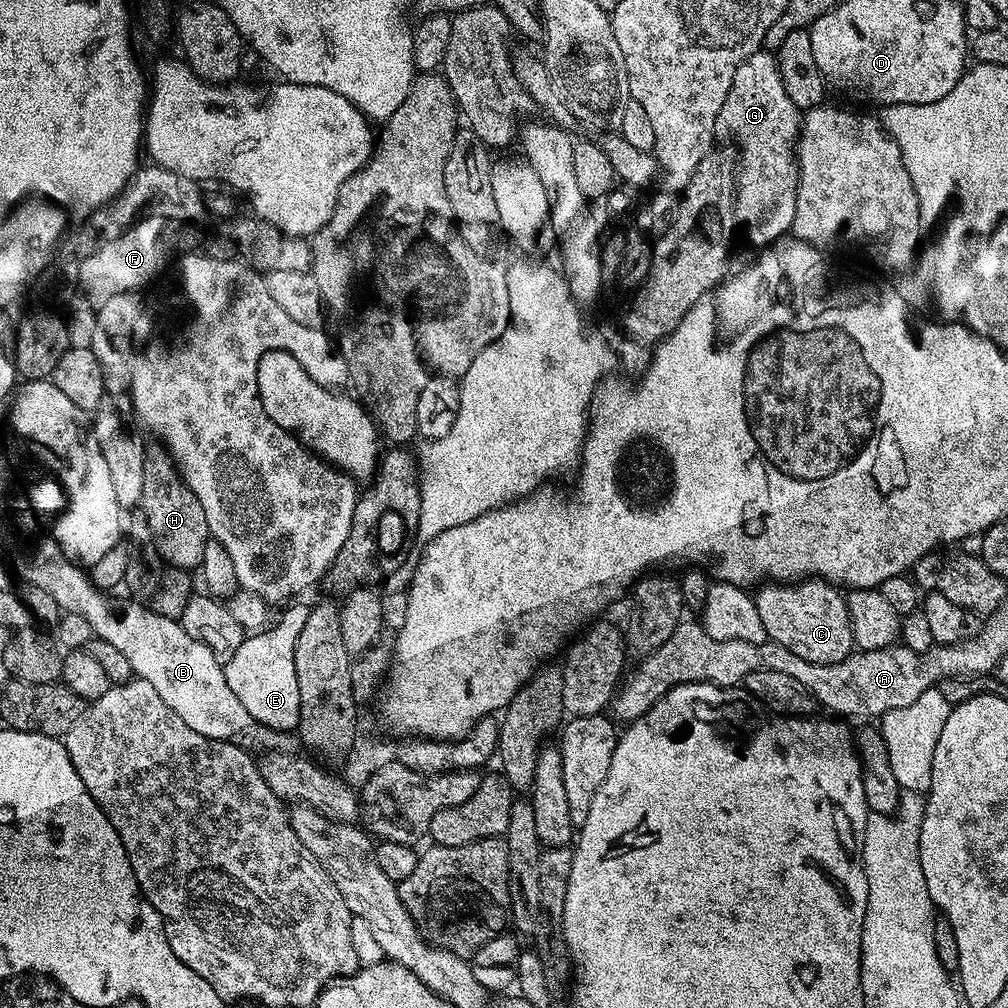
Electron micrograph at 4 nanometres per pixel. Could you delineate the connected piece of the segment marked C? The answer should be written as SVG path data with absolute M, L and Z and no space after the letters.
M809 578L796 583L768 582L760 590L760 593L755 593L754 599L758 606L758 615L762 618L762 626L766 626L769 641L786 646L791 653L798 654L799 658L814 664L840 663L853 653L848 602L837 585L830 584L827 580Z

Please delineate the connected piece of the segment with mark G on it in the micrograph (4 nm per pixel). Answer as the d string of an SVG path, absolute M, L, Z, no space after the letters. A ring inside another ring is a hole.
M761 50L746 58L746 62L742 62L734 74L734 82L730 82L726 102L722 102L722 110L716 119L716 134L720 138L729 136L734 143L740 144L734 207L739 227L744 227L752 244L767 246L791 233L794 210L798 206L800 165L796 163L796 145L800 139L801 123L801 109L790 102L790 94L786 94L786 86L782 86L775 55L771 51Z

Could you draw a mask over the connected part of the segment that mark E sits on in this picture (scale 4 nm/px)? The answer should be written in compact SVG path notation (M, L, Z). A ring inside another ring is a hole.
M292 602L285 607L289 608L277 624L275 621L265 631L245 635L242 646L238 646L238 650L234 650L234 654L230 654L230 658L223 661L226 686L230 686L230 691L238 697L238 702L242 702L250 718L270 730L285 734L295 733L299 729L302 714L302 701L298 694L298 670L294 670L294 646L298 642L298 634L302 634L302 626L306 626L309 605L296 603L300 602Z

